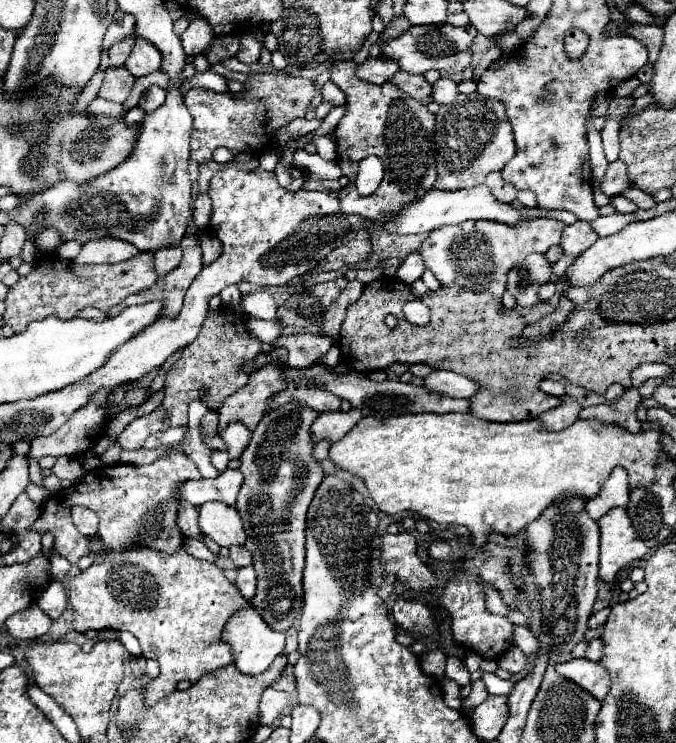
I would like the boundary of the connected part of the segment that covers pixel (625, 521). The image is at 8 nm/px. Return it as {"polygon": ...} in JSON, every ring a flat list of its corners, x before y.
{"polygon":[[625,508,609,510,601,520,601,558,599,558,599,578,603,582,615,582,621,568,629,566,633,560,641,560,649,548,641,542,633,530,633,524]]}

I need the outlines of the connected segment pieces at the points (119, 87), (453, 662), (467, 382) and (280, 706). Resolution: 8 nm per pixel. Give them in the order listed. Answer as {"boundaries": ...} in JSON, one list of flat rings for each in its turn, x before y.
{"boundaries":[[[111,66,105,70,105,78,99,88,99,96,121,104,127,100,133,82,135,82,135,78,129,74,129,70,125,66,117,66,117,68]],[[447,658,445,676,451,678,453,682,457,682,459,686,467,686,469,684,469,672,467,672,465,664,459,658]],[[445,370,427,374,423,378,423,386,433,394,441,394,449,398,471,398,477,392,477,382,473,382,467,376]],[[267,688,261,696,261,724,273,724,281,712,289,706,289,694,287,692,277,692,273,688]]]}

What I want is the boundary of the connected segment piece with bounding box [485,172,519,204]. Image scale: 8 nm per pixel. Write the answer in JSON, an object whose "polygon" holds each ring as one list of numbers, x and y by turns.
{"polygon":[[491,172,491,174,487,176,485,184,491,188,493,196,495,196,499,202,507,202,507,204,509,204,509,202,513,202,513,200,517,198,517,194,519,194,519,190,517,190,515,186,511,186,509,182,505,182,499,172]]}

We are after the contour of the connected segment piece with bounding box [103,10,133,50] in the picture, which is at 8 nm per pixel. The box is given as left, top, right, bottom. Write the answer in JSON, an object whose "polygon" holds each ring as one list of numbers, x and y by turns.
{"polygon":[[117,10,117,12,115,12,115,18,113,18,113,22,111,22,111,26,109,26,107,32,105,32,103,50,111,48,111,44,113,44,115,40,125,38,125,36,129,36,129,34,133,34,133,16,131,16,131,14,125,14,125,12,121,12,121,10]]}

